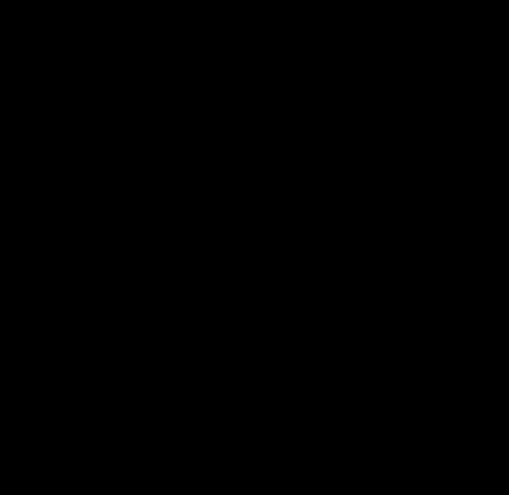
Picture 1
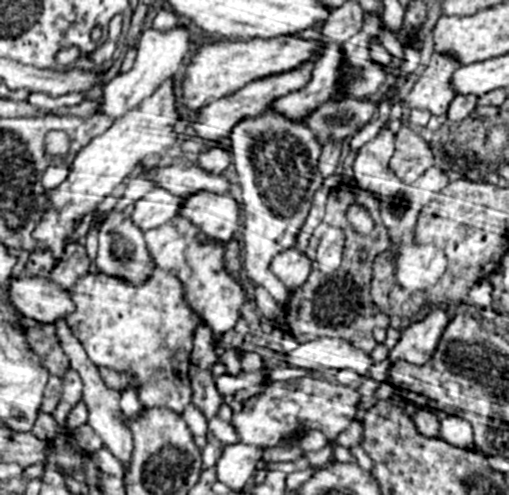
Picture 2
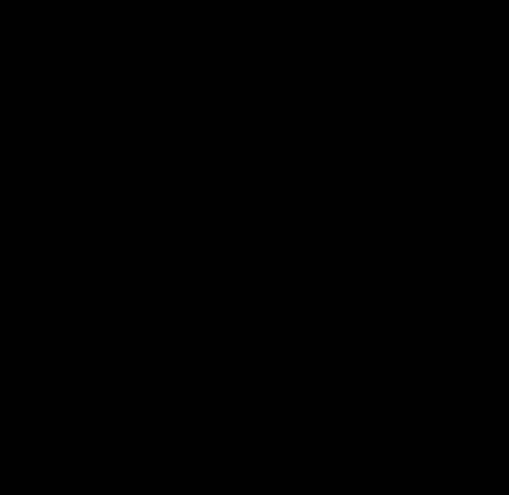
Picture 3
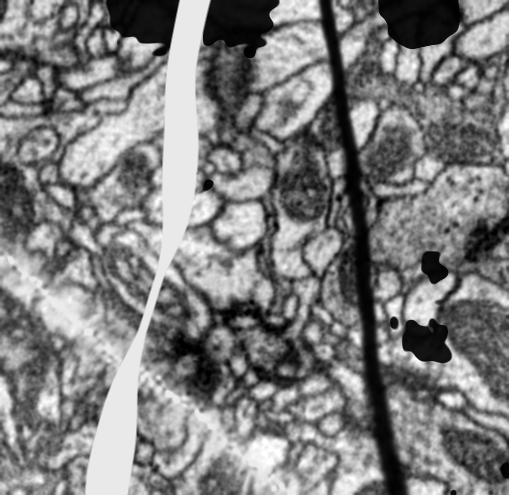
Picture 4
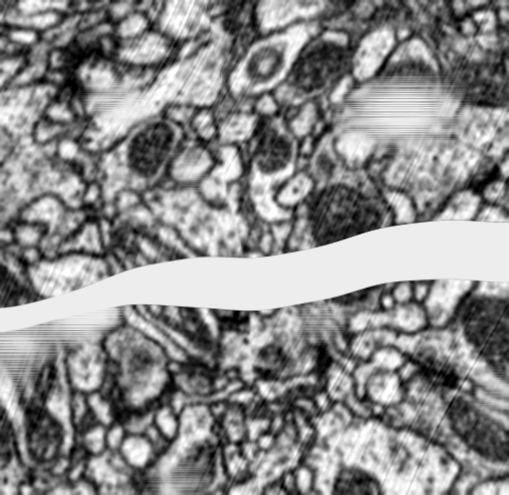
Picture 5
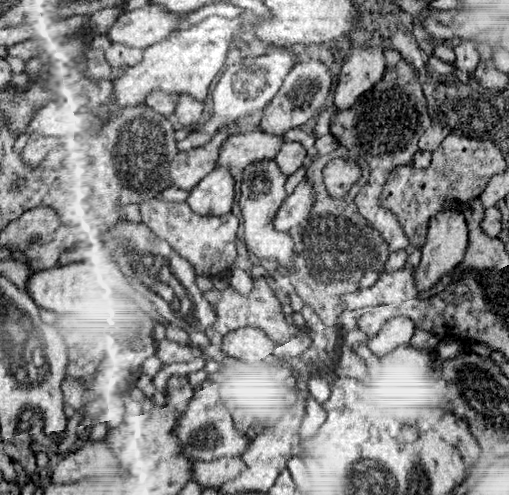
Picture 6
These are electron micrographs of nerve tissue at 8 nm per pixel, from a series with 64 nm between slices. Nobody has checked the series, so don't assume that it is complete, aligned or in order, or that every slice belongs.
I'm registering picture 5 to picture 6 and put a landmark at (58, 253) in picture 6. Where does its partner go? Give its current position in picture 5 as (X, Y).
(60, 243)

